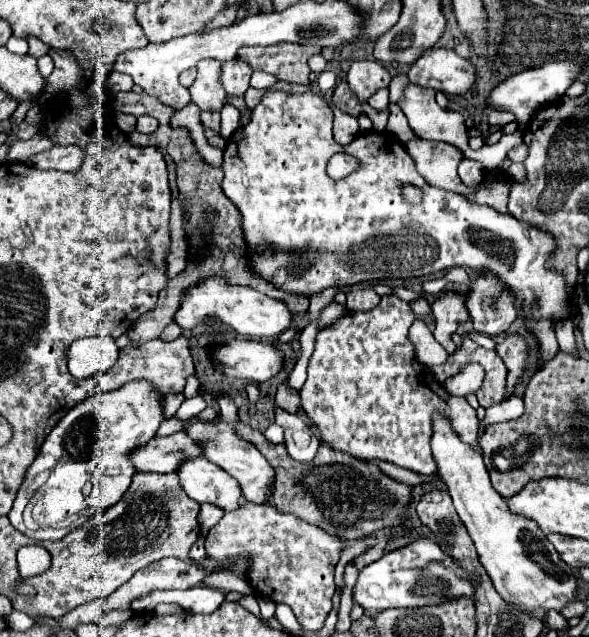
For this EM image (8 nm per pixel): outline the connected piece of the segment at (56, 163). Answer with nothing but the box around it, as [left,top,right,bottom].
[25,146,85,172]

